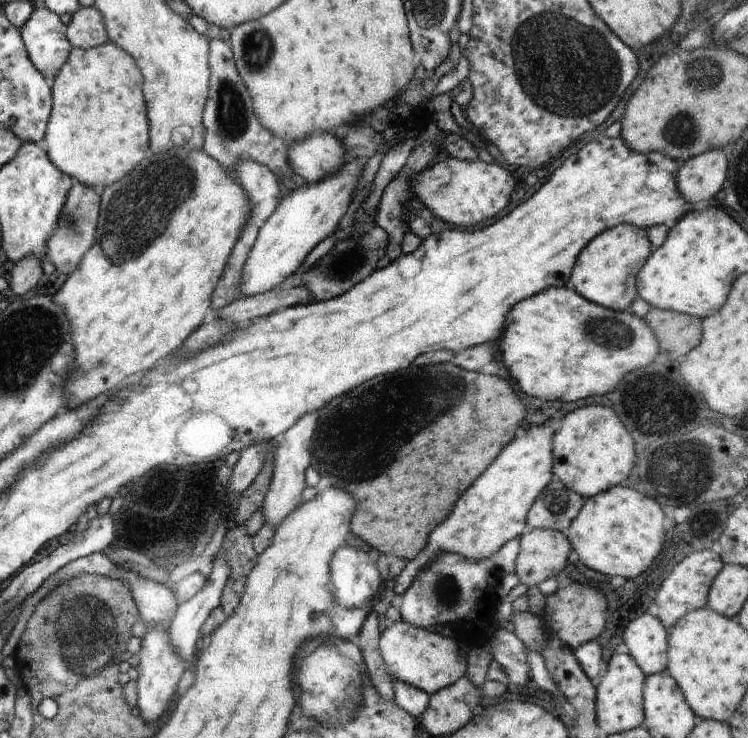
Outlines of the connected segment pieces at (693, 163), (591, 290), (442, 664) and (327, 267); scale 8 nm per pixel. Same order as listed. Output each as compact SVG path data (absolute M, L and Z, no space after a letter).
M715 148L689 158L676 172L676 188L692 208L706 204L726 182L728 161L726 150Z
M619 224L594 237L578 254L569 285L586 300L613 311L631 312L632 302L638 298L636 276L652 254L646 229Z
M394 621L392 626L380 635L379 644L382 660L393 680L415 686L428 695L453 685L467 671L467 645L463 639L444 637L433 629L418 628L406 621Z
M354 223L349 238L337 240L326 255L304 272L302 286L310 292L312 301L320 302L340 296L377 271L380 268L377 260L387 254L388 237L389 234L376 225L360 235L360 224Z

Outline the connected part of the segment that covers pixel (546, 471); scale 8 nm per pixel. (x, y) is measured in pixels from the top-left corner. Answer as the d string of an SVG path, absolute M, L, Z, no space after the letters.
M551 423L532 425L524 436L515 436L506 444L506 448L502 448L494 464L486 468L486 472L466 490L466 494L462 494L446 522L432 530L427 545L395 577L395 594L404 594L418 572L441 554L458 554L474 561L485 560L496 554L504 543L519 538L528 531L528 510L555 479L552 472L552 436L557 431L556 427L556 424Z

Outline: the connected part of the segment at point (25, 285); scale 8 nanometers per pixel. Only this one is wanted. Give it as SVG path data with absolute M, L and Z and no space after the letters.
M34 255L16 262L9 283L15 298L23 298L33 293L34 287L38 284L38 280L42 278L45 270L47 270L46 264L38 260Z

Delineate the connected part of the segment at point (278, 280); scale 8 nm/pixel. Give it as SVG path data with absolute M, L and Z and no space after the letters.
M344 164L338 174L326 178L324 182L298 188L289 193L288 196L280 199L274 214L265 223L259 223L256 242L252 250L250 250L250 254L248 254L248 260L244 264L240 288L242 288L242 292L246 297L264 294L274 290L276 286L282 286L282 283L288 277L301 268L306 256L310 254L312 249L336 232L342 216L346 214L346 210L352 201L352 193L357 188L356 184L358 184L358 164Z

